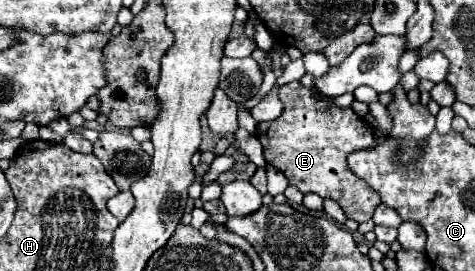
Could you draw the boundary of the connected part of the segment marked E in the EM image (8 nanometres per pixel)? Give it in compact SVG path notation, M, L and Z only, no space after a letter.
M299 80L279 88L279 100L285 110L281 120L273 124L259 124L257 138L263 144L263 156L267 164L281 170L289 184L303 194L315 192L321 198L335 200L347 218L367 222L375 208L381 204L381 196L347 166L347 156L353 150L371 148L375 144L375 132L369 122L361 120L351 108L339 108L333 102L317 100L315 88L305 88Z

